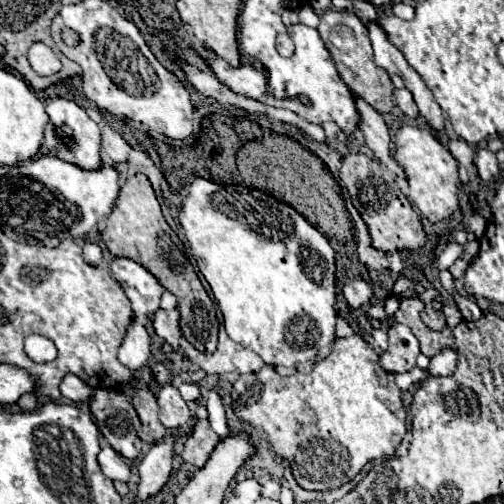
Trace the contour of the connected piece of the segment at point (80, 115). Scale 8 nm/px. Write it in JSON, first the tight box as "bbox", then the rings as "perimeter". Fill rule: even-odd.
{"bbox":[43,99,101,171],"perimeter":[[[55,99],[45,109],[47,109],[47,115],[51,121],[45,127],[43,145],[51,151],[51,155],[55,155],[67,163],[73,163],[81,169],[87,169],[87,171],[99,169],[101,167],[101,157],[99,157],[101,133],[99,133],[97,123],[93,119],[89,119],[85,109],[81,109],[77,103],[67,101],[67,99]]]}

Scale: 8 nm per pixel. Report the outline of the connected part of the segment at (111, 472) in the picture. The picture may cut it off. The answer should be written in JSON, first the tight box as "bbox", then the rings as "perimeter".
{"bbox":[97,445,131,481],"perimeter":[[[109,445],[99,451],[97,461],[99,461],[101,471],[103,471],[109,479],[113,479],[113,481],[129,481],[129,477],[131,477],[131,467],[127,465],[127,461],[125,461],[117,451],[113,451]]]}

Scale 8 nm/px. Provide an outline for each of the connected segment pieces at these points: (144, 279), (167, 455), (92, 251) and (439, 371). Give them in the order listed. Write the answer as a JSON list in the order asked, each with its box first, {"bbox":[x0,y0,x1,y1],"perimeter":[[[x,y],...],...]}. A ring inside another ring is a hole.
[{"bbox":[111,257,165,325],"perimeter":[[[115,257],[111,261],[111,273],[131,301],[133,319],[141,325],[149,325],[155,311],[159,309],[159,299],[165,291],[161,283],[157,283],[157,279],[145,267],[131,259]]]},{"bbox":[137,437,175,501],"perimeter":[[[169,437],[161,443],[155,443],[145,455],[145,459],[141,461],[138,468],[139,477],[141,477],[141,483],[137,489],[139,501],[147,499],[149,495],[155,495],[165,485],[165,481],[169,479],[173,441],[175,441],[175,437]]]},{"bbox":[83,243,103,265],"perimeter":[[[85,243],[83,247],[83,259],[89,265],[101,265],[103,263],[103,255],[101,255],[101,247],[95,243]]]},{"bbox":[427,349,457,377],"perimeter":[[[445,349],[439,355],[431,357],[427,373],[433,377],[447,377],[455,373],[455,367],[457,367],[457,353],[453,349]]]}]

